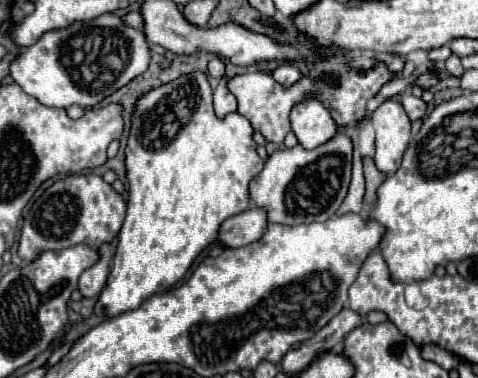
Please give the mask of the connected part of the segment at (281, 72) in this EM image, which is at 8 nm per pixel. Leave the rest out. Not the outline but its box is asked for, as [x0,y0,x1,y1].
[273,64,301,88]

